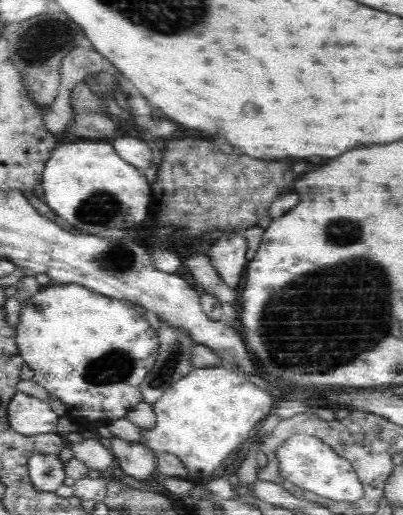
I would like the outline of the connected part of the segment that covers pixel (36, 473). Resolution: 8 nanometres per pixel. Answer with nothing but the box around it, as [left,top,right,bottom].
[28,455,67,493]

